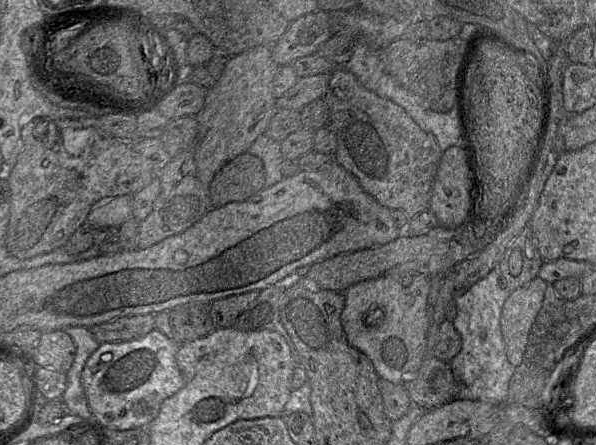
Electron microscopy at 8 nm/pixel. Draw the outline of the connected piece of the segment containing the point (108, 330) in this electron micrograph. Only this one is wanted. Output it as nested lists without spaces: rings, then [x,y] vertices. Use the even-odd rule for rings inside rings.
[[[154,314],[124,316],[87,328],[100,343],[132,341],[156,329]]]

